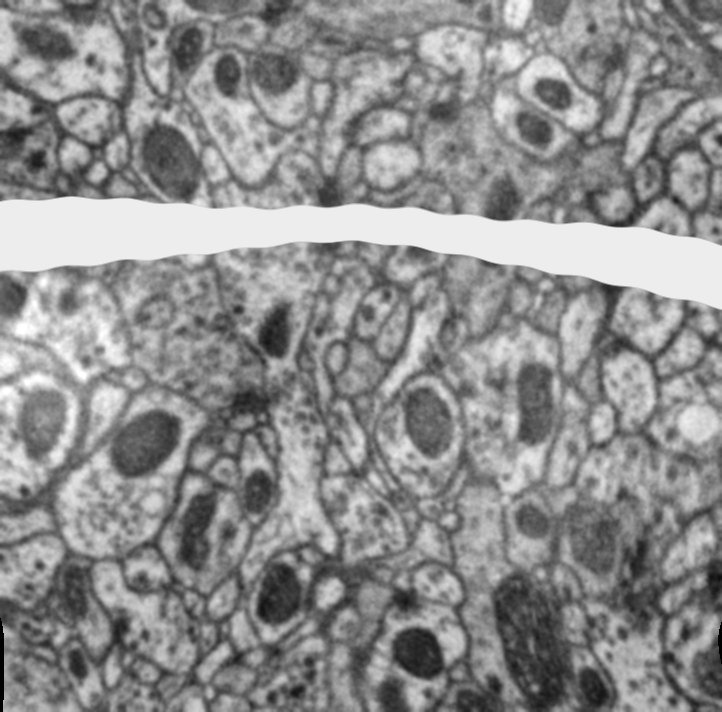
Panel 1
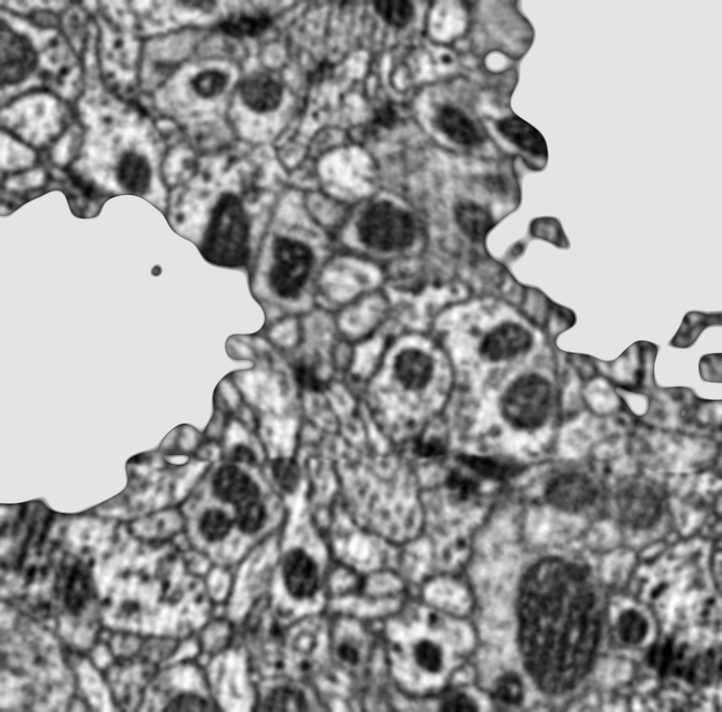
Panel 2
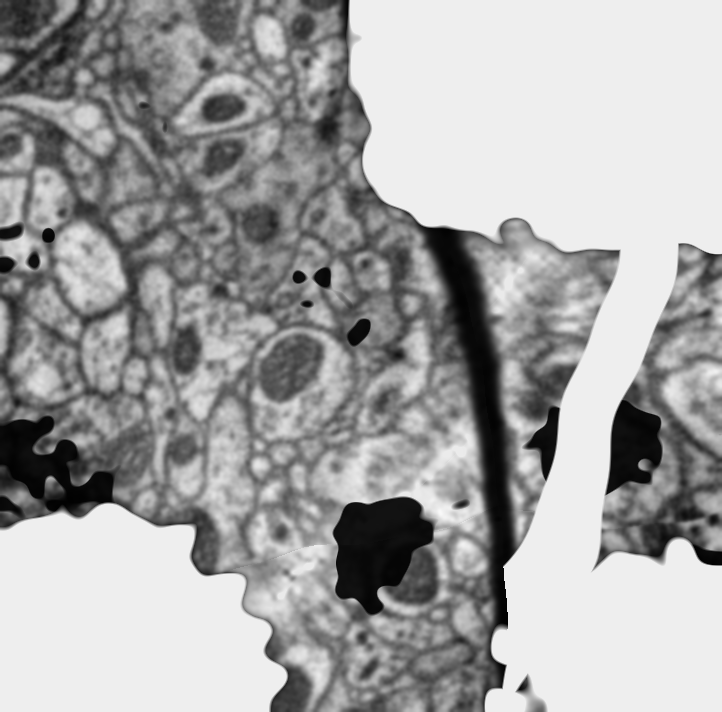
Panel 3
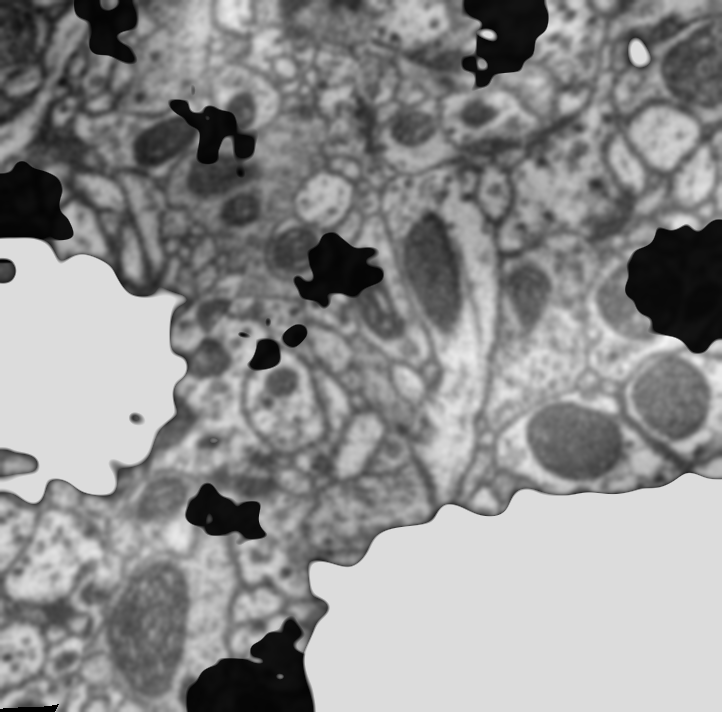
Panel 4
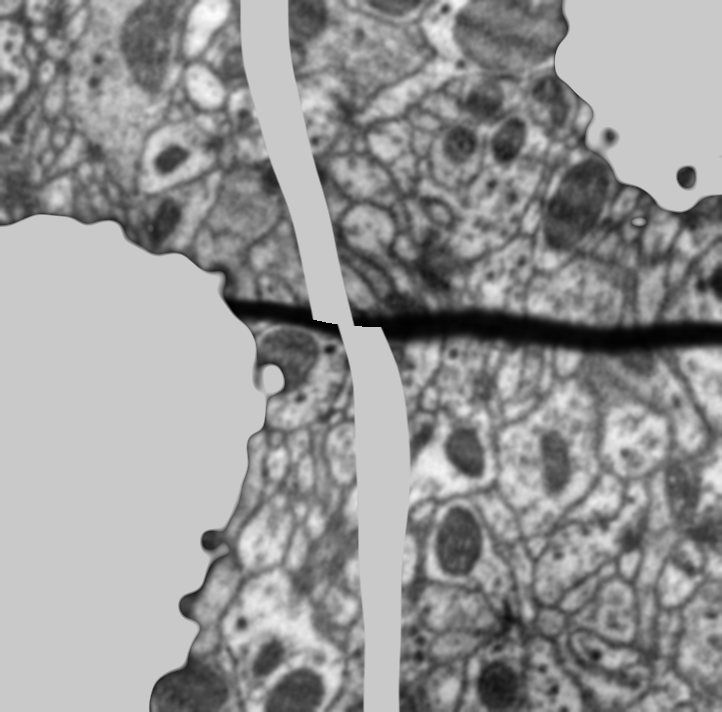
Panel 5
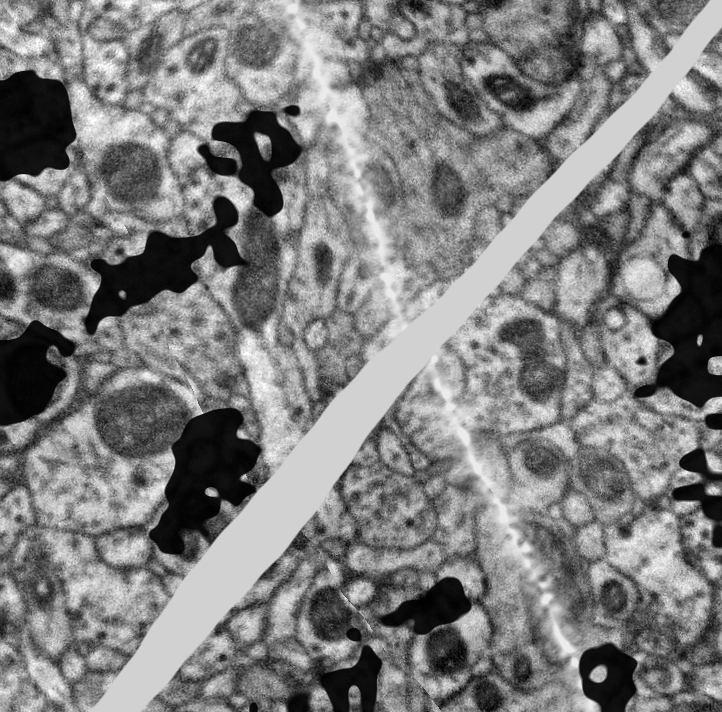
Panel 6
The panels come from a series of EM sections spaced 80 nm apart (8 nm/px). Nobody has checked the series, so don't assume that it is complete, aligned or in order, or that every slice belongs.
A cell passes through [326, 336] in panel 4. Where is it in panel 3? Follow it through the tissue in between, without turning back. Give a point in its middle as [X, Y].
[338, 285]

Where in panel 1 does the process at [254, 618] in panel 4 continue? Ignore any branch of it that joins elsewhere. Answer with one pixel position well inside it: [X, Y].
[436, 583]

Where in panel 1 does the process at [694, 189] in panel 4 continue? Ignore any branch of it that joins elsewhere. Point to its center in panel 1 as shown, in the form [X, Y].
[75, 159]

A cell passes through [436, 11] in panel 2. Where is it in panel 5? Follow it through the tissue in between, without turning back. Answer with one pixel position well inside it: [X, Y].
[205, 93]

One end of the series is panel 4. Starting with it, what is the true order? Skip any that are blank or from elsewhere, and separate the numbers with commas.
4, 2, 6, 1, 3, 5

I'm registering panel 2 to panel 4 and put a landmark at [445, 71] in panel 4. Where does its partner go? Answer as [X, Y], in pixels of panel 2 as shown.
[235, 31]

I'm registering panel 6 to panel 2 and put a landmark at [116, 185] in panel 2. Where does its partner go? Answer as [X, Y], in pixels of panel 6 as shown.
[114, 191]

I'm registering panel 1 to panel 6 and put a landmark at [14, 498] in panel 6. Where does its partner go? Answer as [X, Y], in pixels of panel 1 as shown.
[36, 539]

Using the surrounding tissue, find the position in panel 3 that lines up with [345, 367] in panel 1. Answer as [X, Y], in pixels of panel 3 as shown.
[405, 320]

